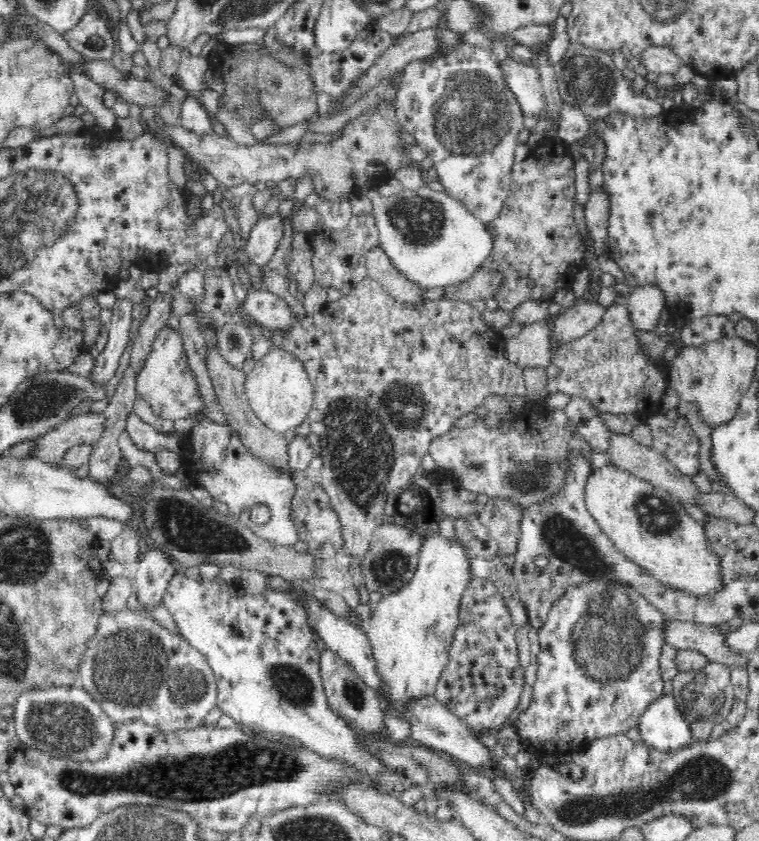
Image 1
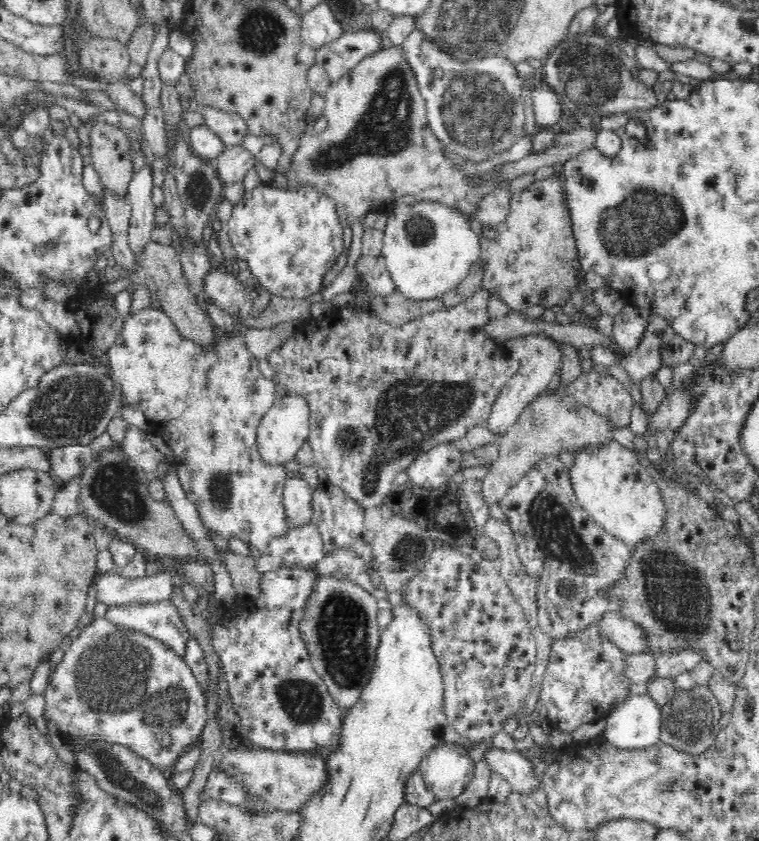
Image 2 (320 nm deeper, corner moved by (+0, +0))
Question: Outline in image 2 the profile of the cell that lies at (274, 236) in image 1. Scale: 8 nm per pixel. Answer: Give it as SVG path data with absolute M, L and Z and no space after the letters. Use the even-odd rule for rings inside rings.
M263 184L257 186L233 206L231 217L224 227L237 258L247 263L250 272L264 288L282 297L317 298L326 274L336 266L336 259L344 250L343 226L335 214L333 201L302 185L291 184L284 190Z

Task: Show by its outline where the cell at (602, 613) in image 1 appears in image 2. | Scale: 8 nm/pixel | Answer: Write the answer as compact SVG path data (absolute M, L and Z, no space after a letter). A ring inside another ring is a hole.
M598 622L588 623L550 642L552 652L541 681L539 702L546 708L547 725L564 734L572 734L582 724L604 719L616 704L624 703L632 693L632 679L626 671L630 655L610 637L602 635L598 626Z

